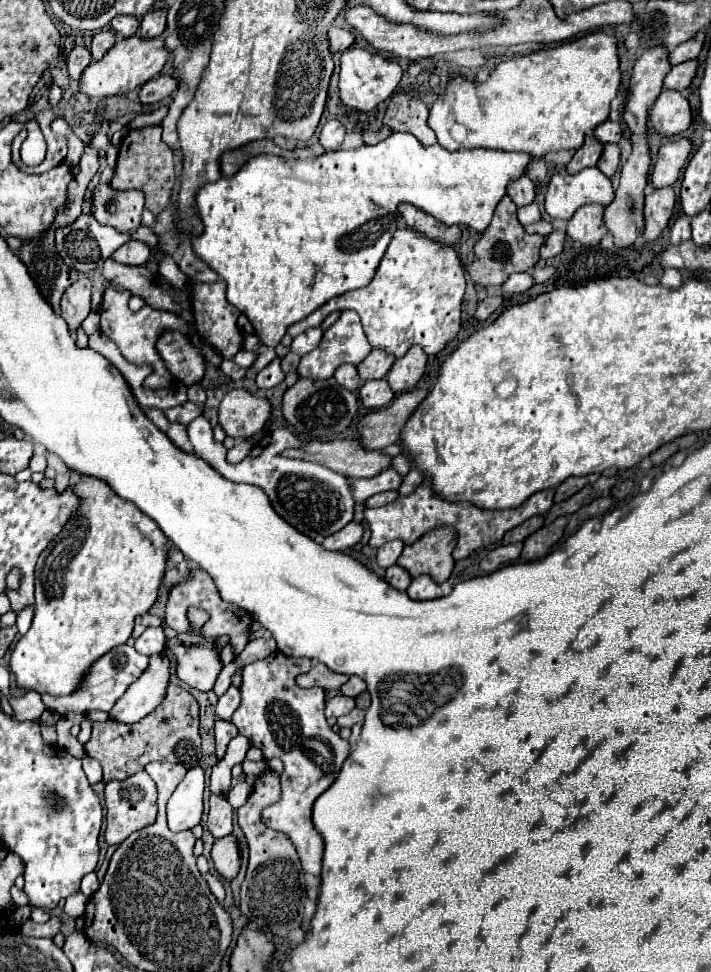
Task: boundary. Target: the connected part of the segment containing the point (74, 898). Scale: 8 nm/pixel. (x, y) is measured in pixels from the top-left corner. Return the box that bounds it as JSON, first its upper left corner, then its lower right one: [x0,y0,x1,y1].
[64,890,88,918]

